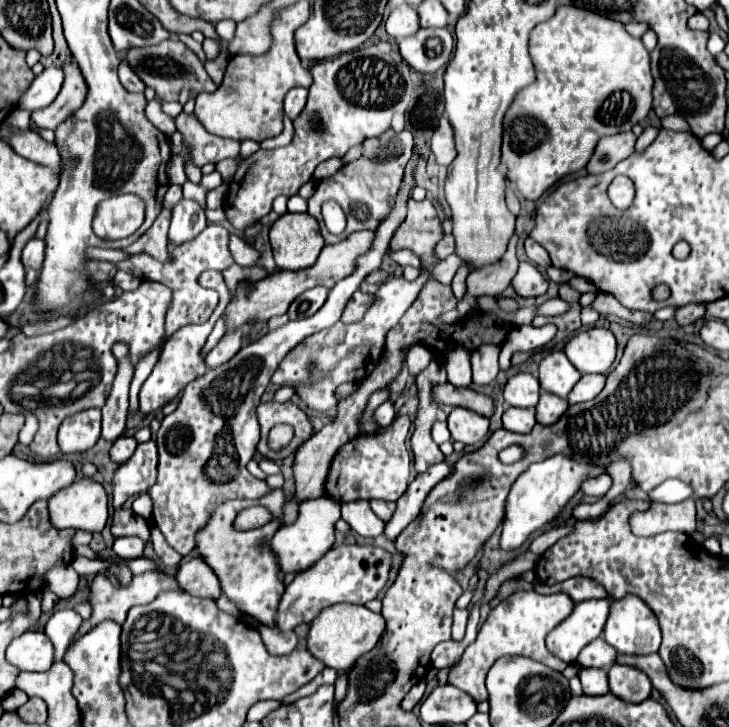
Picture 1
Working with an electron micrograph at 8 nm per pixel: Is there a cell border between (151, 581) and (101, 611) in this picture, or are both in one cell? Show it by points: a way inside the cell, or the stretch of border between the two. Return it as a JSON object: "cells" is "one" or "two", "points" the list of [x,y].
{"cells":"one","points":[[128,596]]}

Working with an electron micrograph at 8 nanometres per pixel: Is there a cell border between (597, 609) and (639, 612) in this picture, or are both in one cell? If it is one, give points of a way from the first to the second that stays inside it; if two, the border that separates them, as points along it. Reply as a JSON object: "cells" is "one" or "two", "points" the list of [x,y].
{"cells":"two","points":[[601,637],[604,626],[606,625],[609,616],[611,601]]}

